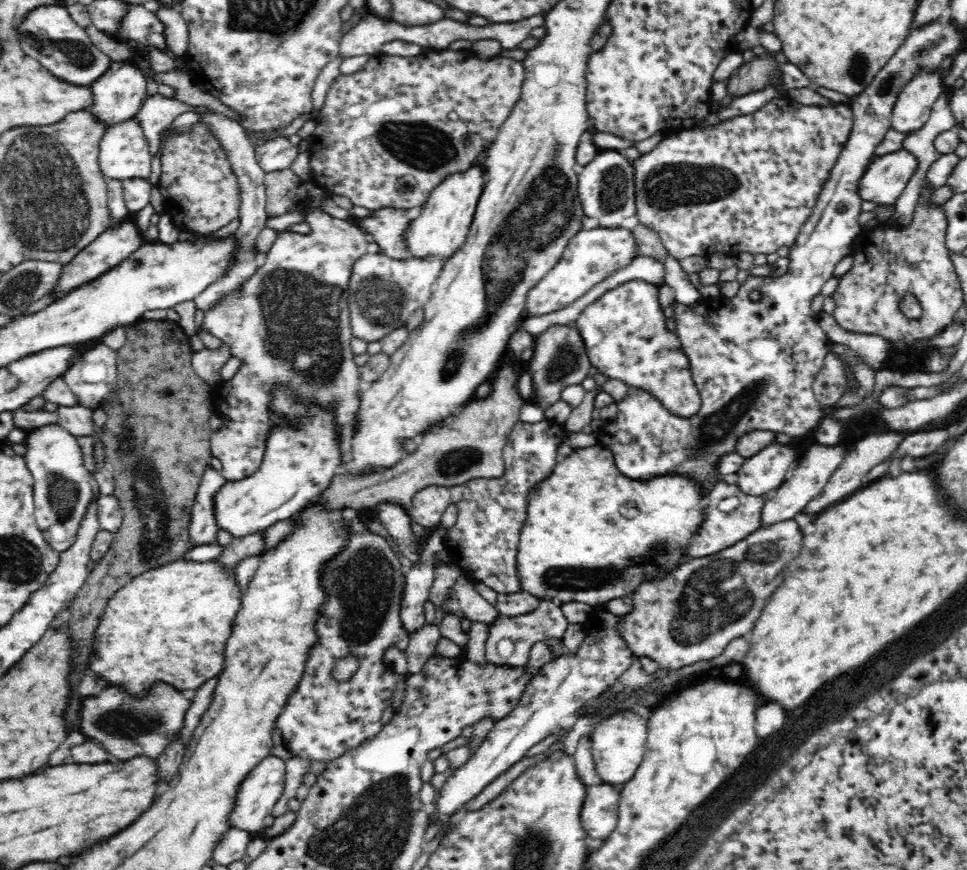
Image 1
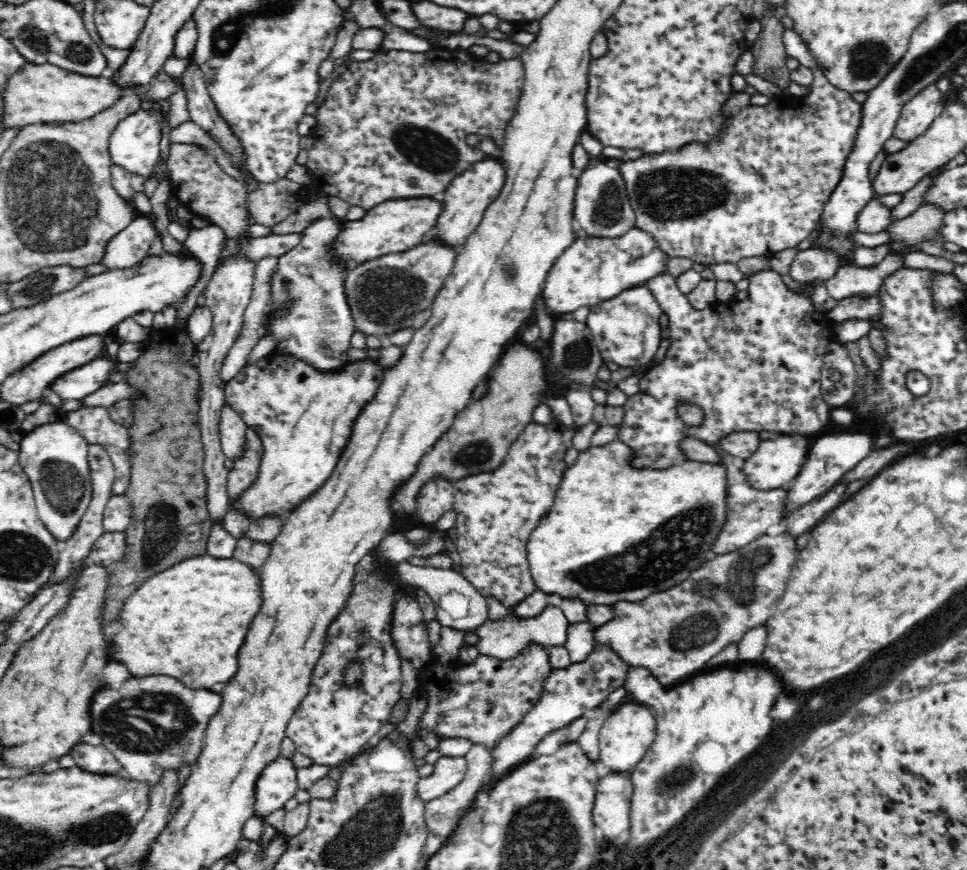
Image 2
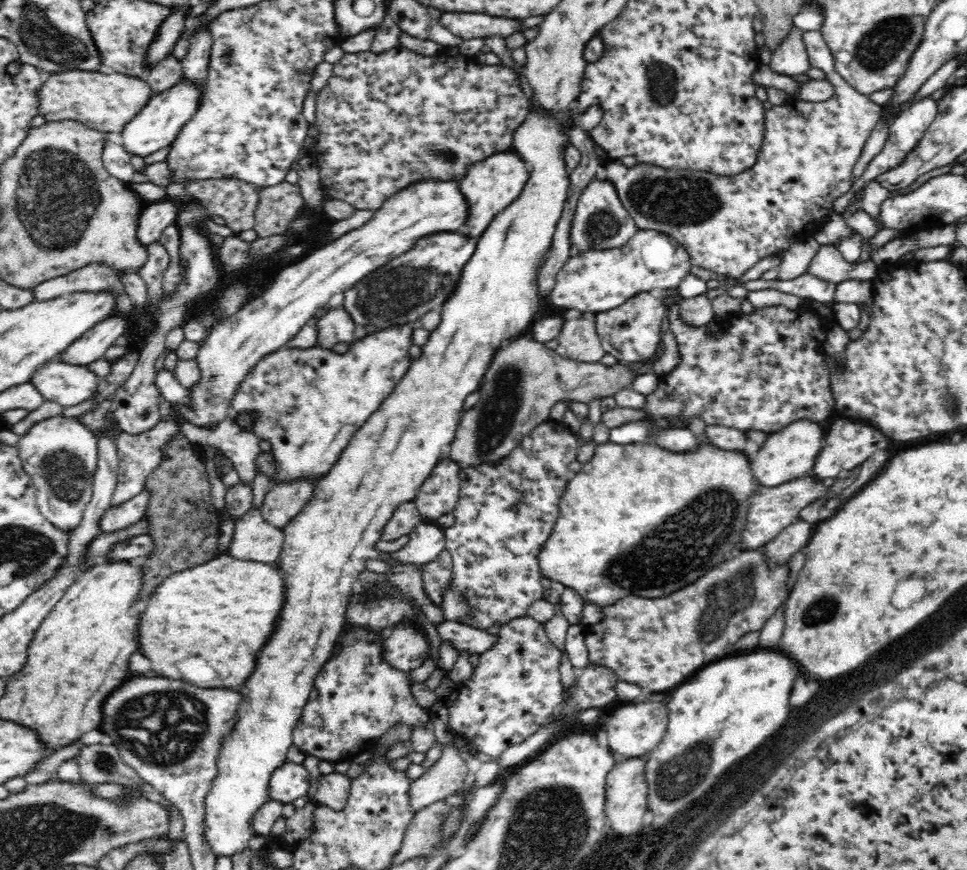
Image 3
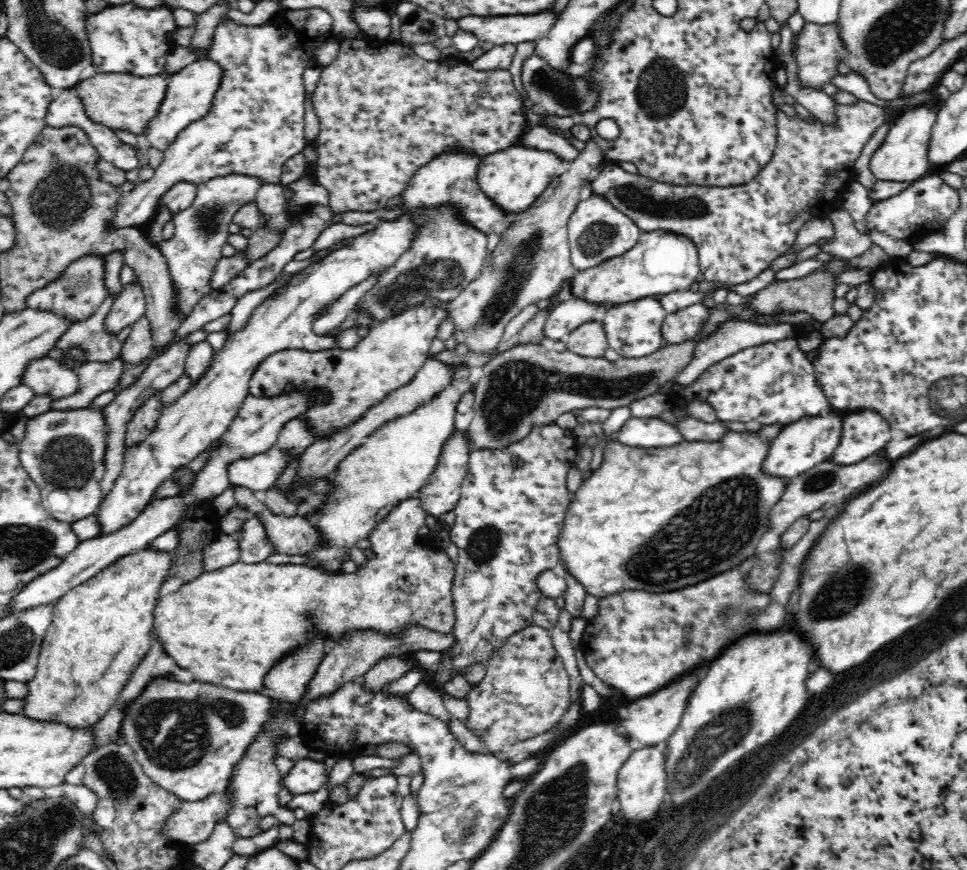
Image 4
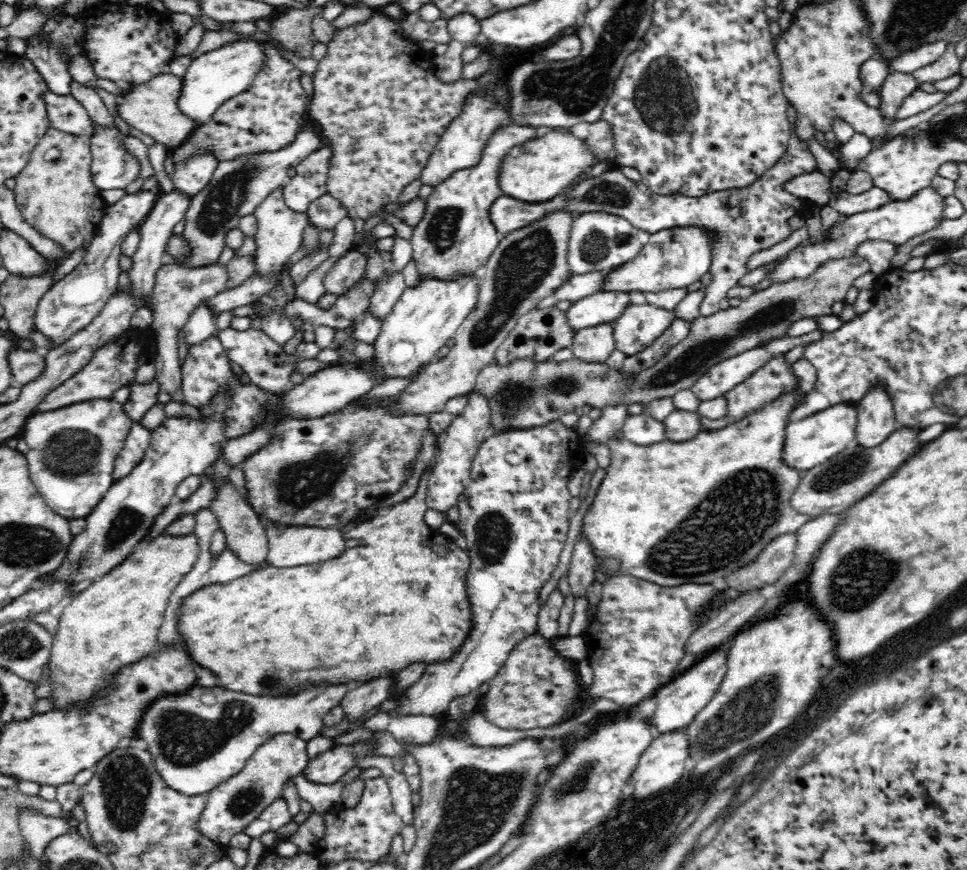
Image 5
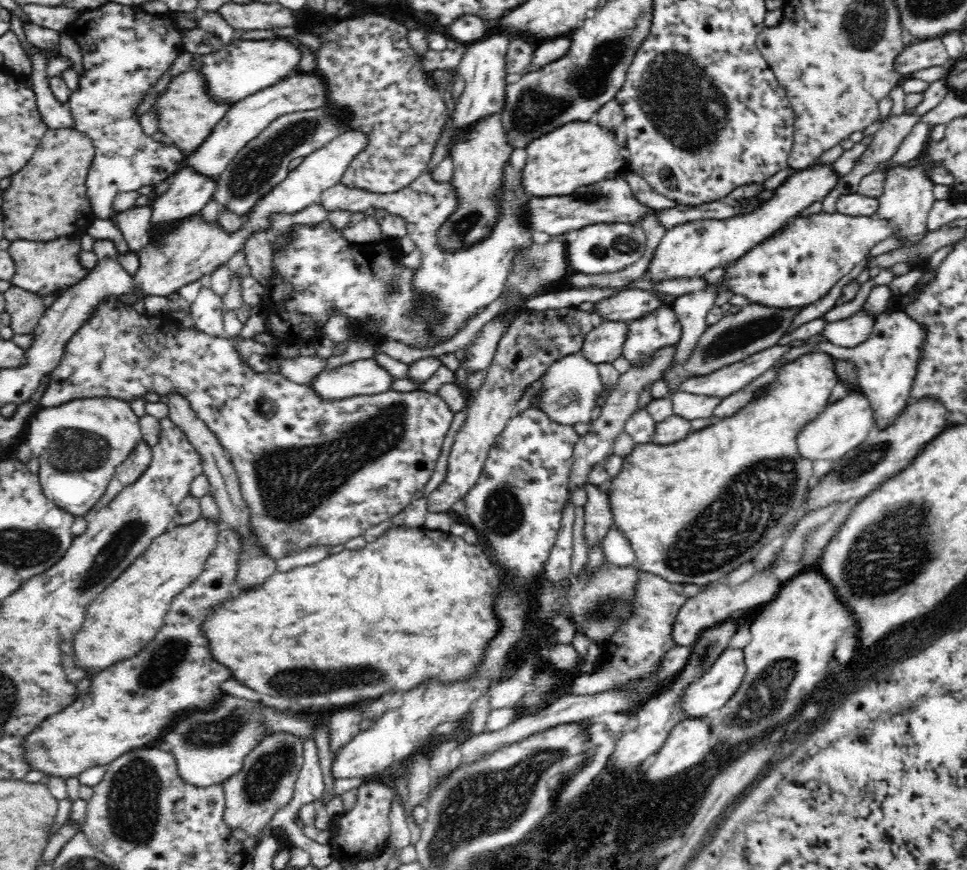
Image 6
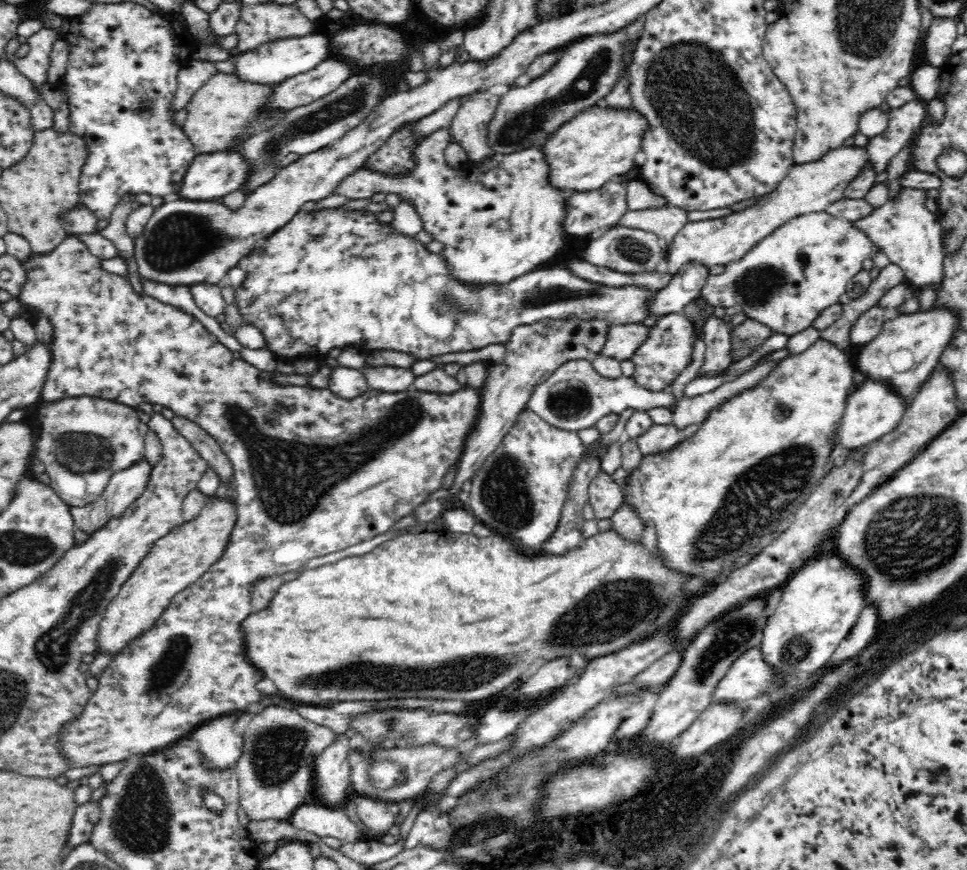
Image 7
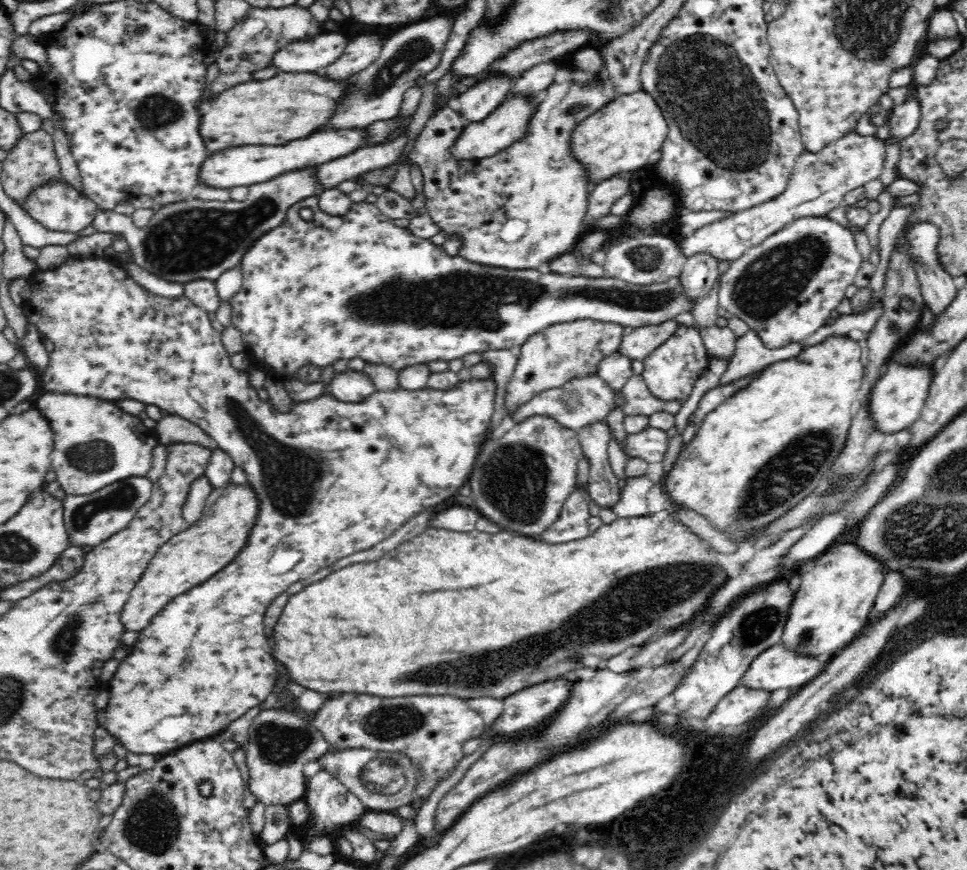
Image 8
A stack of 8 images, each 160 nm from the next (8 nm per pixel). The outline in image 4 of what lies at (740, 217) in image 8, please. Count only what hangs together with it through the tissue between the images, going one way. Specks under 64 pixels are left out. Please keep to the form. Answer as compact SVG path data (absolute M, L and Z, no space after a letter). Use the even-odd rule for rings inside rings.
M668 230L644 231L632 250L614 257L596 268L581 271L567 283L567 288L582 298L598 305L614 306L654 297L655 294L688 289L700 276L700 256L692 239Z

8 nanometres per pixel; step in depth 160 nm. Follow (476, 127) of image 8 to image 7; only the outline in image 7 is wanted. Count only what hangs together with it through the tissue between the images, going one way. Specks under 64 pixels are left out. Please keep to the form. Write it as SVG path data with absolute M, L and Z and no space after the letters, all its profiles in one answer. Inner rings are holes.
M635 20L623 29L606 36L588 36L566 46L562 58L546 74L531 79L526 86L510 86L500 97L489 124L488 145L494 154L518 152L536 143L544 146L545 141L565 122L610 94L622 68L622 54L626 50L624 42L641 37L644 21Z

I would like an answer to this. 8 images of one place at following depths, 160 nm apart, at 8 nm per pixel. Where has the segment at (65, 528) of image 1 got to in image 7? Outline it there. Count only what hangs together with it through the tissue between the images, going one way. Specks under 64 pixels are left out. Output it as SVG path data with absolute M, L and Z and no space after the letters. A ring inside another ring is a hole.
M88 396L43 400L38 408L38 426L40 426L40 436L36 444L38 448L36 456L46 466L46 472L50 476L50 486L71 507L90 504L104 492L113 474L126 470L144 459L145 436L149 431L148 425L140 421L135 407Z

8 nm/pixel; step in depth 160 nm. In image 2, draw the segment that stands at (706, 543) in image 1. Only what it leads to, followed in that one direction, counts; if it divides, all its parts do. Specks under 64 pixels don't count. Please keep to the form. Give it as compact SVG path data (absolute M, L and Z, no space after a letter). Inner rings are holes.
M715 442L708 444L714 448L714 451L720 457L721 462L727 466L727 509L728 518L724 528L716 537L713 544L713 554L723 555L737 550L743 546L749 545L762 535L766 535L768 528L774 524L780 524L782 519L788 515L788 509L785 508L785 502L788 498L787 487L780 487L772 490L758 490L754 488L742 474L743 469L734 465L734 456L719 448Z

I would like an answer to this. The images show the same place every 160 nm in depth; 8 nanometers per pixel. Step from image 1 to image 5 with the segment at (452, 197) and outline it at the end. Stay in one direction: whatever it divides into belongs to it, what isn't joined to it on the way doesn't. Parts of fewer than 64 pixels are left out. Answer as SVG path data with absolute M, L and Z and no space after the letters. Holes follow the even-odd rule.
M552 130L544 136L526 140L526 142L522 142L522 144L509 150L499 170L499 185L509 197L526 202L546 202L562 194L566 187L571 186L580 175L590 171L590 168L593 172L598 172L604 164L605 160L599 160L584 139L576 137L567 130L566 132Z

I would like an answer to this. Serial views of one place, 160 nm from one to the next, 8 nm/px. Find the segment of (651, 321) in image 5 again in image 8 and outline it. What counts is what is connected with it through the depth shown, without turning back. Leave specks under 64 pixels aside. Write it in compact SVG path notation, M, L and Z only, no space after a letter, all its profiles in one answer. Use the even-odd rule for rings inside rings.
M680 325L677 331L666 342L654 349L644 360L642 379L651 393L658 399L666 402L676 401L682 403L690 396L694 383L708 368L709 354L703 343L701 334L688 325Z

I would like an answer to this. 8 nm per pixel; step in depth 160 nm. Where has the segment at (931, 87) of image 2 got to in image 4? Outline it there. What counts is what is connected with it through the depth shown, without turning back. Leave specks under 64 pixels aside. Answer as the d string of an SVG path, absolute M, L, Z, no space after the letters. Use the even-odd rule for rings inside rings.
M922 104L905 110L896 118L884 142L873 153L869 162L869 170L877 180L910 184L937 172L930 166L928 154L931 130L936 119L937 111Z

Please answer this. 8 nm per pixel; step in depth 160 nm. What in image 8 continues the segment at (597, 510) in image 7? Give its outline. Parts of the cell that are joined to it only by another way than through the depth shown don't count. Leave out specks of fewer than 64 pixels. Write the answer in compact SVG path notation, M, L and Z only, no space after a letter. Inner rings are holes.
M605 418L577 430L583 457L588 459L589 464L589 481L587 482L589 495L601 507L613 507L621 497L619 479L612 473L608 461L607 450L612 438L611 432Z

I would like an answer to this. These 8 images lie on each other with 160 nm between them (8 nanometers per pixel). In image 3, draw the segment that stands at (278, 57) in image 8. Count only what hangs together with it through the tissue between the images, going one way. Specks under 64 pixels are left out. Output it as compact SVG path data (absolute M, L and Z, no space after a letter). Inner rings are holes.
M183 76L172 88L158 92L154 95L141 113L133 118L121 132L123 147L131 156L148 156L156 150L169 147L171 142L177 137L181 128L188 122L201 105L204 88L199 84L190 82Z

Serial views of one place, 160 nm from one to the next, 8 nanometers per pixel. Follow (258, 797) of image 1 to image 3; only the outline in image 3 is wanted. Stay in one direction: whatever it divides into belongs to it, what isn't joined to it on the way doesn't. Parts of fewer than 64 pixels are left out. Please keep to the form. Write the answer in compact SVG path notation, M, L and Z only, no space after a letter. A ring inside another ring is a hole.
M286 762L274 770L270 778L270 798L284 804L308 796L312 788L310 773L303 763Z

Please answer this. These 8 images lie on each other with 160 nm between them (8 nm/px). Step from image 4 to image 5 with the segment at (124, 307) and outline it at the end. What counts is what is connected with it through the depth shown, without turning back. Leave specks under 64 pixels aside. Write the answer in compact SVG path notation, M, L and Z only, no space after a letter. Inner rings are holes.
M177 188L171 191L161 191L152 206L152 210L148 212L148 216L138 226L140 232L139 248L133 255L133 266L130 272L131 288L138 297L148 297L153 292L155 283L157 282L158 270L162 268L165 258L165 249L170 238L174 235L174 226L185 218L187 210L190 208L193 196L180 192Z

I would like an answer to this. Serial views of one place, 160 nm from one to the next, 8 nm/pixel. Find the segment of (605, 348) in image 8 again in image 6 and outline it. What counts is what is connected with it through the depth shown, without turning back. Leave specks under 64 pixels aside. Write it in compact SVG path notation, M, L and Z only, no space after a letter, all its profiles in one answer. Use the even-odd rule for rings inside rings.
M576 307L542 312L523 310L511 320L510 326L497 344L484 383L472 394L473 403L468 410L468 417L450 452L446 478L437 490L426 497L429 512L445 513L451 510L452 504L476 484L496 437L506 428L508 421L519 414L516 404L520 402L527 388L544 376L553 362L580 353L586 335L597 324L594 314Z

